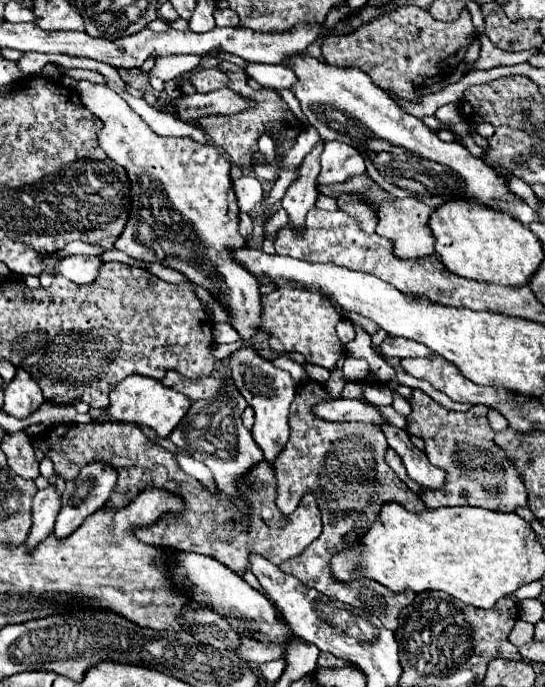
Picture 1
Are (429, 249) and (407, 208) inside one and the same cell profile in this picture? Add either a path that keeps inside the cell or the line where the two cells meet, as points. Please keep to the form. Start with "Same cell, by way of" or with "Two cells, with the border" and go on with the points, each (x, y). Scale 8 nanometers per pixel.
Same cell, by way of (415, 231)

